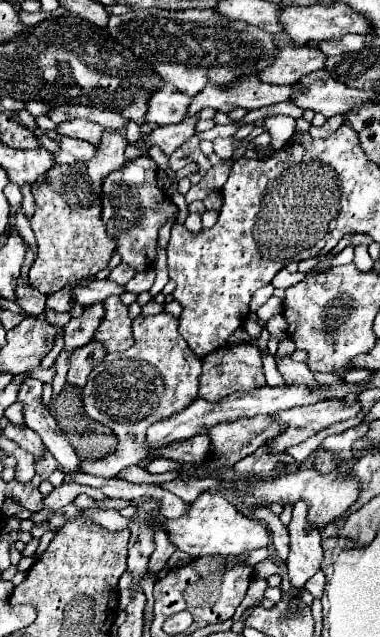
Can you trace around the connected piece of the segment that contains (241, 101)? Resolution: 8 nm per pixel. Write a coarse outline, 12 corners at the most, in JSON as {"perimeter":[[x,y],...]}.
{"perimeter":[[257,76],[227,88],[205,86],[187,116],[203,108],[253,110],[291,100],[297,84],[275,86]]}

